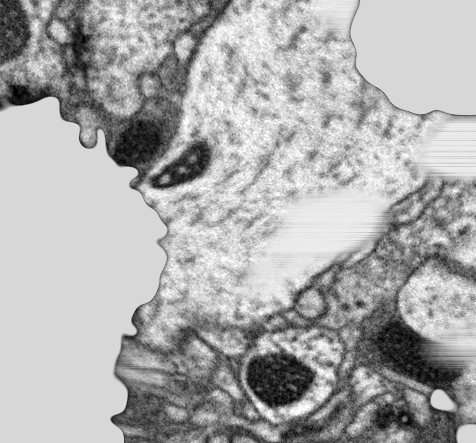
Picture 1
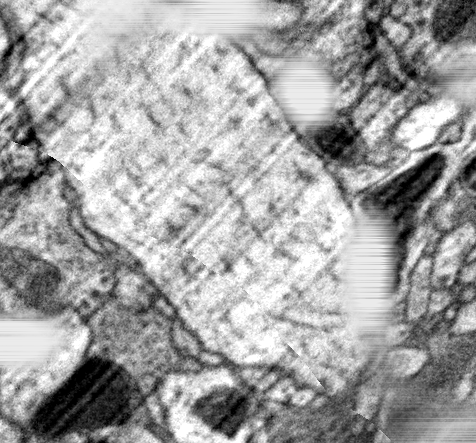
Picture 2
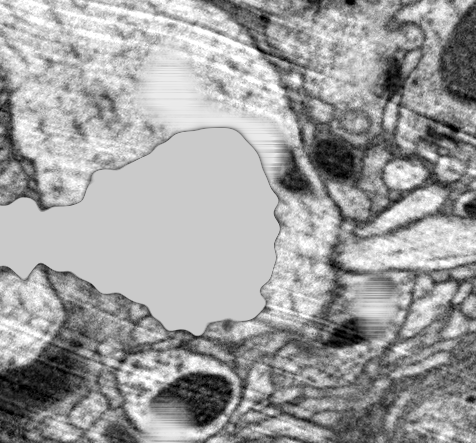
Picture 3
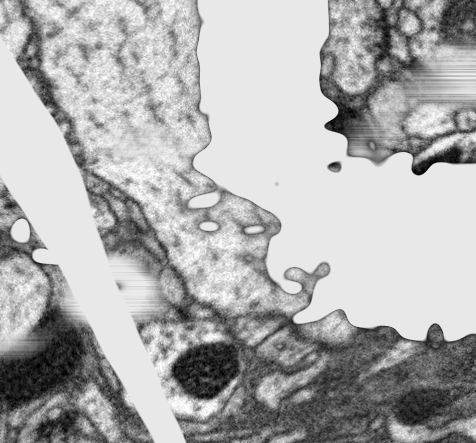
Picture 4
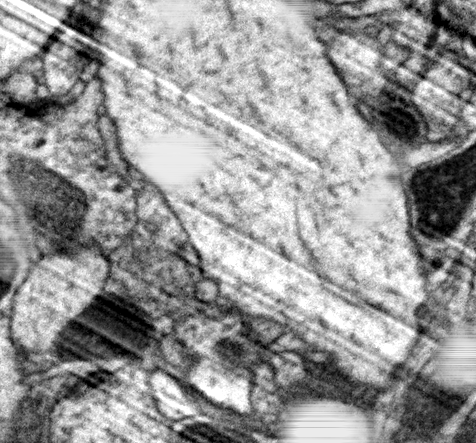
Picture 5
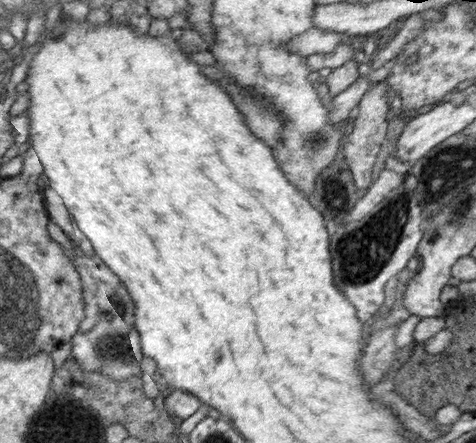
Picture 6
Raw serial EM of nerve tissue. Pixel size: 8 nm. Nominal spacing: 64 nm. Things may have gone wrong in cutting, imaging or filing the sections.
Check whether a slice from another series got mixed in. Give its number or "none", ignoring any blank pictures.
none

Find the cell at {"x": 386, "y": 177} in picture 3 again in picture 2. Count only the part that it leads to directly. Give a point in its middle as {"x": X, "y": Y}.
{"x": 421, "y": 127}

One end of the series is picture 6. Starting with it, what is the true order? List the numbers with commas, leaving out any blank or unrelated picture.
6, 5, 2, 4, 1, 3

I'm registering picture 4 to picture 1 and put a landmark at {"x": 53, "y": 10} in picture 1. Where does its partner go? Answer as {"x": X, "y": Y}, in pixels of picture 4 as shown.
{"x": 413, "y": 3}

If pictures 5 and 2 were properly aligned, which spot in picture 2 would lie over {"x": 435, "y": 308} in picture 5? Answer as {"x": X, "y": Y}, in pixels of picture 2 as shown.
{"x": 394, "y": 329}

